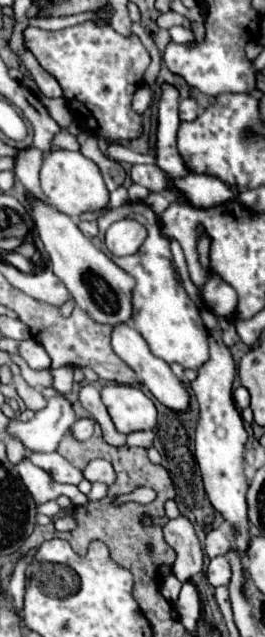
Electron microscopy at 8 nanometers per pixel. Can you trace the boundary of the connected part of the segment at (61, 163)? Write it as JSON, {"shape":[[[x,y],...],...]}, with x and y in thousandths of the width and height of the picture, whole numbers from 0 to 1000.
{"shape":[[[200,234],[170,246],[155,262],[155,297],[177,316],[260,341],[298,341],[321,331],[389,328],[411,316],[411,300],[389,287],[374,262],[343,250],[313,246],[306,240],[238,237],[238,234]]]}

